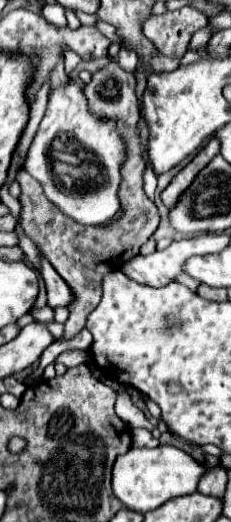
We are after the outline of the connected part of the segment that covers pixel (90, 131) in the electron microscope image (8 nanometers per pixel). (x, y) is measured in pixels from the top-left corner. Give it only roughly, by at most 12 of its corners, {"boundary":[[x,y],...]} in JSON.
{"boundary":[[65,83],[25,171],[81,225],[121,209],[127,145]]}

